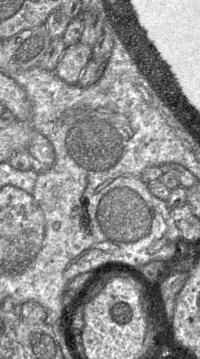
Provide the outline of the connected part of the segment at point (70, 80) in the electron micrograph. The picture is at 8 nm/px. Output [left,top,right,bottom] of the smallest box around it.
[55,42,92,84]

